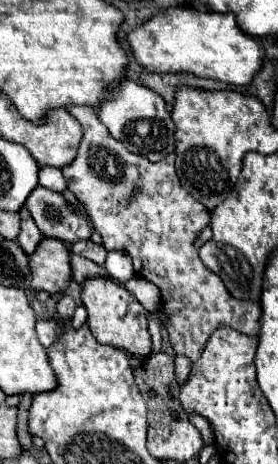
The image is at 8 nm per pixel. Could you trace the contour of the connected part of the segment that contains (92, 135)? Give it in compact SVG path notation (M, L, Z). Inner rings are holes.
M77 105L77 107L65 107L65 109L81 123L81 129L83 129L83 139L81 139L77 157L73 159L73 163L61 169L67 181L67 189L77 197L77 201L81 201L87 207L93 227L99 231L107 251L119 249L129 253L137 275L141 275L143 279L149 279L151 283L159 287L161 311L169 315L167 331L169 331L169 339L175 353L195 361L197 357L201 357L201 351L205 349L205 343L213 335L213 331L223 327L231 327L245 335L257 335L261 307L255 301L245 301L245 299L237 299L229 295L221 279L201 263L197 249L193 249L193 241L197 237L195 233L199 233L205 225L209 225L209 211L181 187L175 173L175 155L167 155L165 159L151 163L139 155L129 153L121 141L113 139L107 127L99 121L95 107Z

